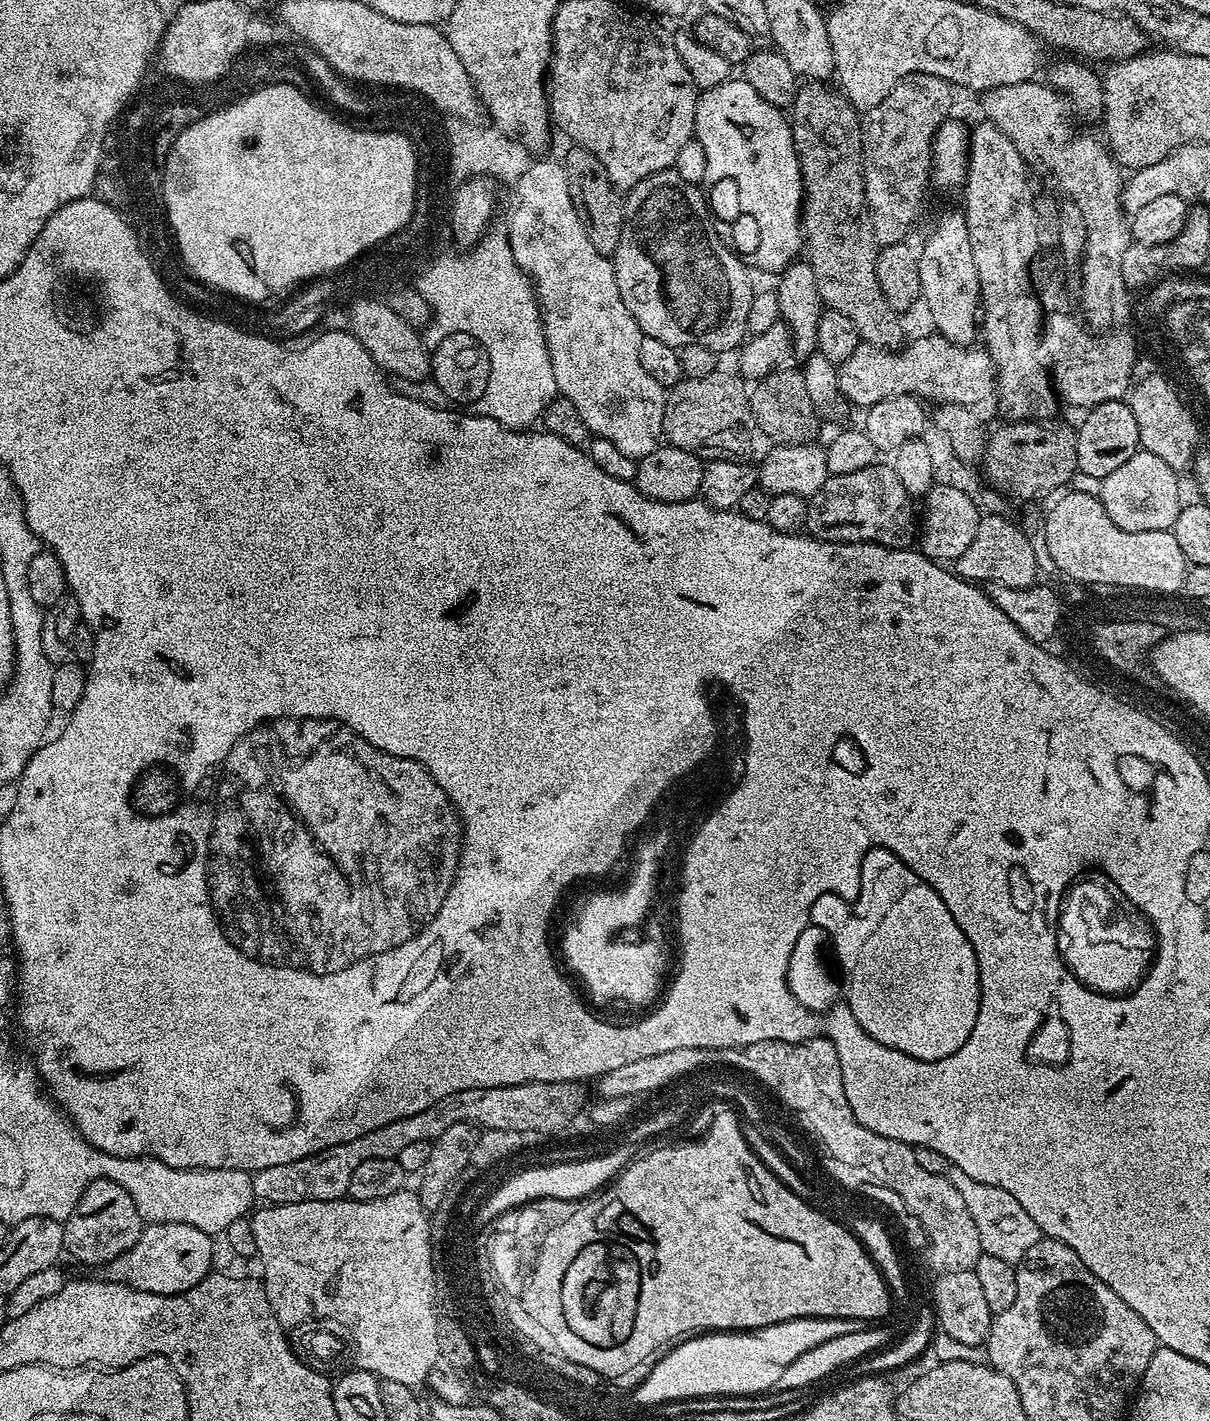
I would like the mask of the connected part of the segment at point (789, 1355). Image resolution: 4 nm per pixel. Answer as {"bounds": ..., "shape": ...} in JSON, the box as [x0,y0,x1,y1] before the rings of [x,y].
{"bounds":[646,1316,865,1404],"shape":[[[807,1316],[786,1324],[741,1331],[744,1340],[710,1340],[706,1334],[700,1334],[695,1338],[677,1343],[672,1351],[667,1352],[657,1364],[651,1367],[646,1391],[656,1396],[660,1404],[664,1404],[683,1402],[682,1400],[688,1400],[691,1396],[744,1396],[747,1392],[764,1392],[767,1388],[772,1390],[776,1388],[778,1374],[782,1374],[782,1370],[786,1370],[790,1362],[797,1360],[803,1352],[810,1350],[815,1344],[821,1344],[823,1340],[828,1339],[830,1333],[833,1336],[854,1334],[861,1332],[865,1327],[863,1320],[843,1320],[841,1316]]]}

